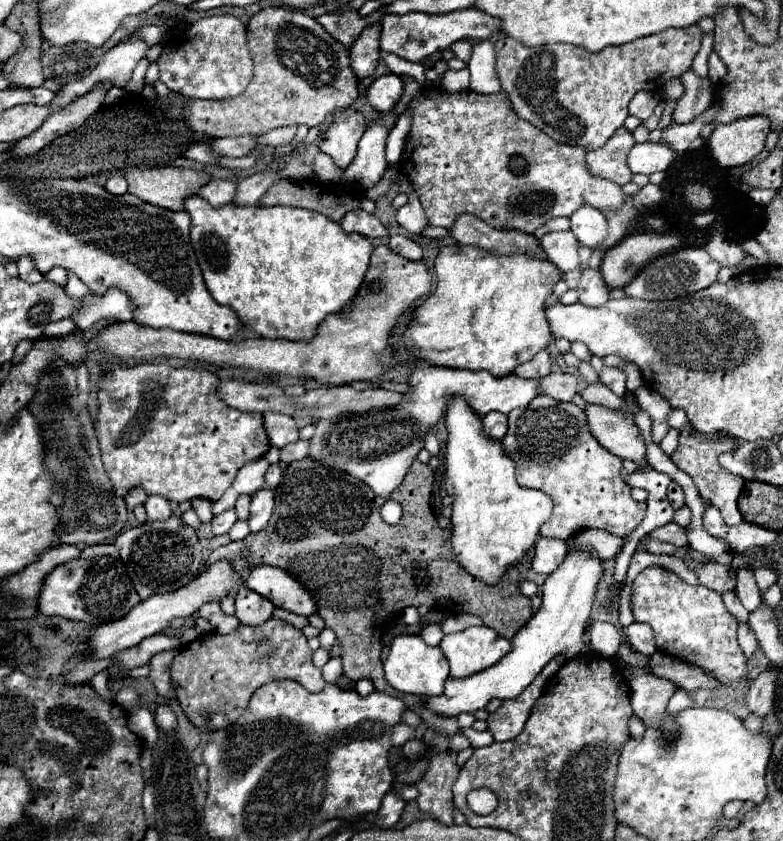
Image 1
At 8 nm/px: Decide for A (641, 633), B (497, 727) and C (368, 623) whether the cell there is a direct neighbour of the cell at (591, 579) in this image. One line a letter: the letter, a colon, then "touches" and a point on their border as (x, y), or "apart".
A: apart
B: touches (537, 675)
C: touches (520, 627)

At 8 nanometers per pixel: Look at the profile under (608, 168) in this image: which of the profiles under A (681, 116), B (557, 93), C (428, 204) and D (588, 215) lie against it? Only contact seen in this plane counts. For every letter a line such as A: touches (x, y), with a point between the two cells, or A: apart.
A: apart
B: touches (607, 139)
C: touches (599, 175)
D: apart

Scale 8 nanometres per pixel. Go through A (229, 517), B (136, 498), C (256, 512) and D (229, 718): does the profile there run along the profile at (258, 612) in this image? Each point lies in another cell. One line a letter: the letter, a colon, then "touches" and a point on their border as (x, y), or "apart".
A: apart
B: apart
C: apart
D: touches (255, 625)

